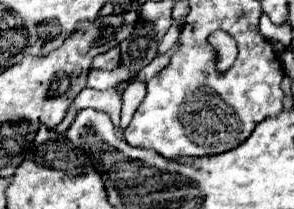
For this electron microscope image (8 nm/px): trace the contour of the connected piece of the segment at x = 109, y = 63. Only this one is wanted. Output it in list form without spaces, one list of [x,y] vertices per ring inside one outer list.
[[[118,46],[108,50],[106,54],[96,56],[94,64],[92,64],[92,68],[96,68],[96,70],[114,70],[118,66],[120,66],[120,48]]]

